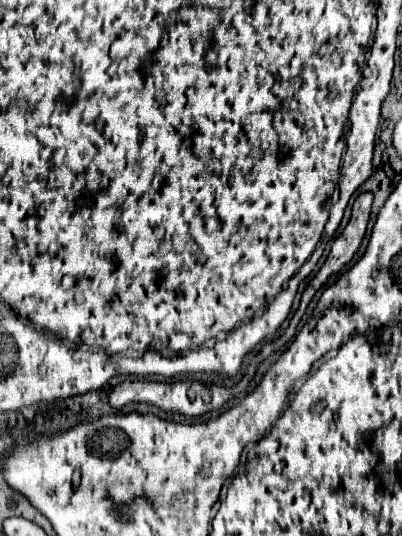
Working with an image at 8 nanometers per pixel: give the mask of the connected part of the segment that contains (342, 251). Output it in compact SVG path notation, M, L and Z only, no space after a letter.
M363 192L363 194L359 194L355 198L355 202L353 202L353 216L351 216L349 224L333 240L333 246L331 246L331 252L329 252L325 264L321 266L321 270L311 280L311 288L313 290L319 290L333 274L339 274L353 260L355 252L361 246L361 240L365 236L365 230L367 230L367 222L369 222L369 212L371 212L373 198L375 196L371 192Z

